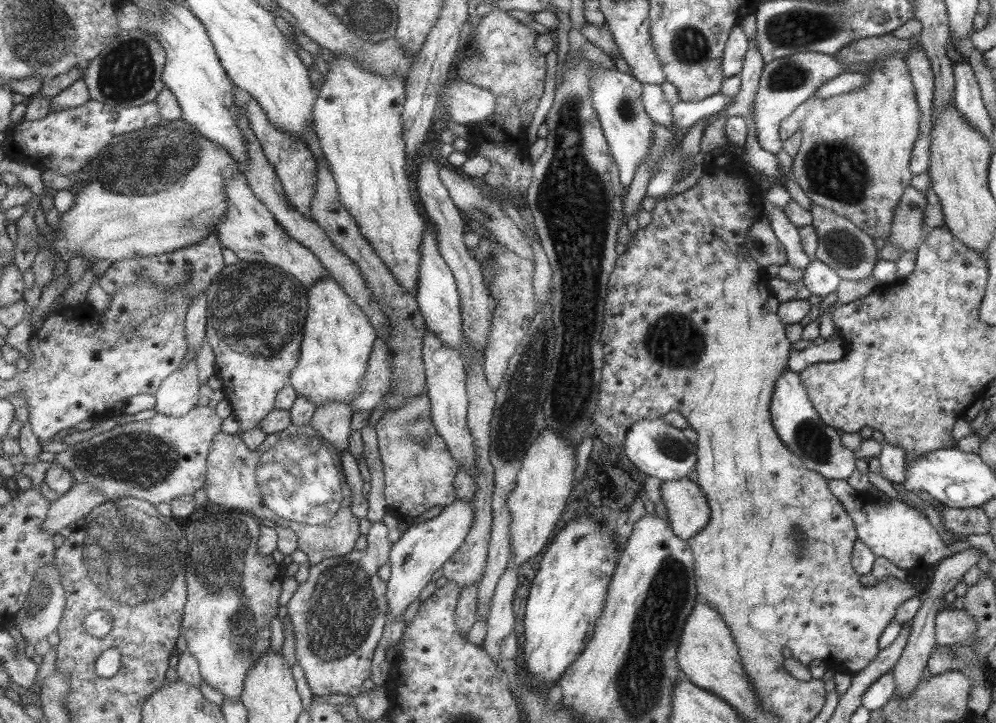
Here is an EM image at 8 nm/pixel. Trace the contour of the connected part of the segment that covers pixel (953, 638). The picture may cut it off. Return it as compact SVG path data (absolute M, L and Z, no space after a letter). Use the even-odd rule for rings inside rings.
M943 607L934 619L934 639L941 646L948 646L969 639L975 631L973 620L963 610Z

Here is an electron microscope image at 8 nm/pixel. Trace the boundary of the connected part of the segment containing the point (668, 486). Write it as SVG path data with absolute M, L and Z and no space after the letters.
M686 477L662 482L659 498L667 510L672 533L685 541L708 524L711 507L704 491Z

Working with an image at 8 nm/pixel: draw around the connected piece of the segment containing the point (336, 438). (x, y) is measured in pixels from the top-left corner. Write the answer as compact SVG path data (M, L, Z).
M325 404L316 408L310 424L321 438L329 441L329 445L337 449L337 452L348 448L348 438L351 436L349 420L353 411L348 404Z

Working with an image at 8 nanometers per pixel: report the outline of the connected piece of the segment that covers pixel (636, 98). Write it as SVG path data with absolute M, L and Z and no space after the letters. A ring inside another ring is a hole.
M599 65L593 67L589 87L592 88L592 102L596 110L600 126L603 128L604 138L607 140L609 150L620 166L620 184L628 186L633 180L633 173L637 165L644 162L652 148L653 133L656 125L653 120L645 114L641 100L642 83L637 82L633 75L621 73L614 69L603 69Z

